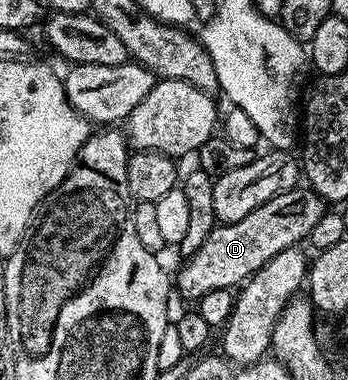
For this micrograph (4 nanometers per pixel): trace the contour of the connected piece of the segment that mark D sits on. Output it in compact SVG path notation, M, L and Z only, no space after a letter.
M299 186L264 202L264 206L256 206L256 210L252 210L252 214L240 218L240 222L219 223L210 231L208 238L204 238L202 245L192 253L189 257L190 261L179 270L178 280L176 276L177 291L179 288L191 302L197 302L202 299L204 294L208 294L212 290L237 289L245 284L254 273L260 271L268 261L276 258L276 254L301 245L309 237L312 226L316 226L316 222L320 222L323 211L324 201L309 187Z

